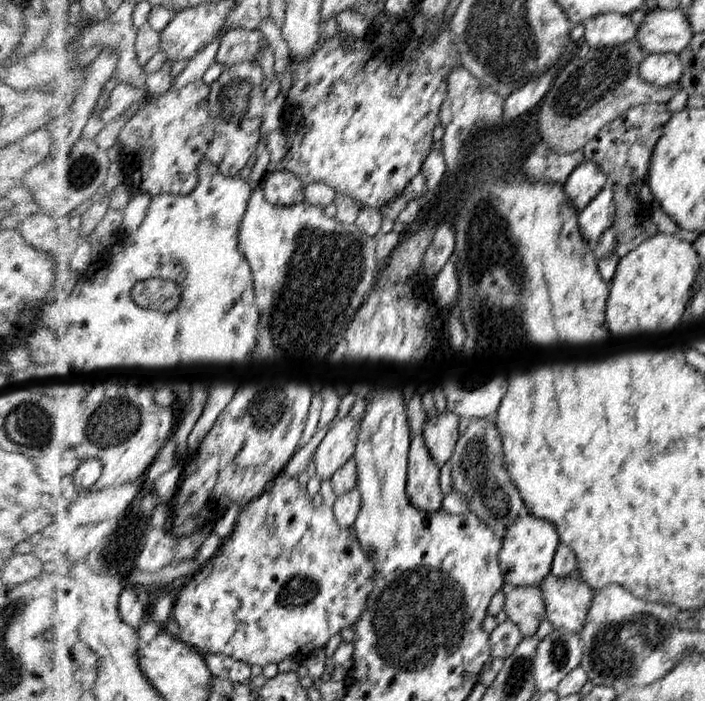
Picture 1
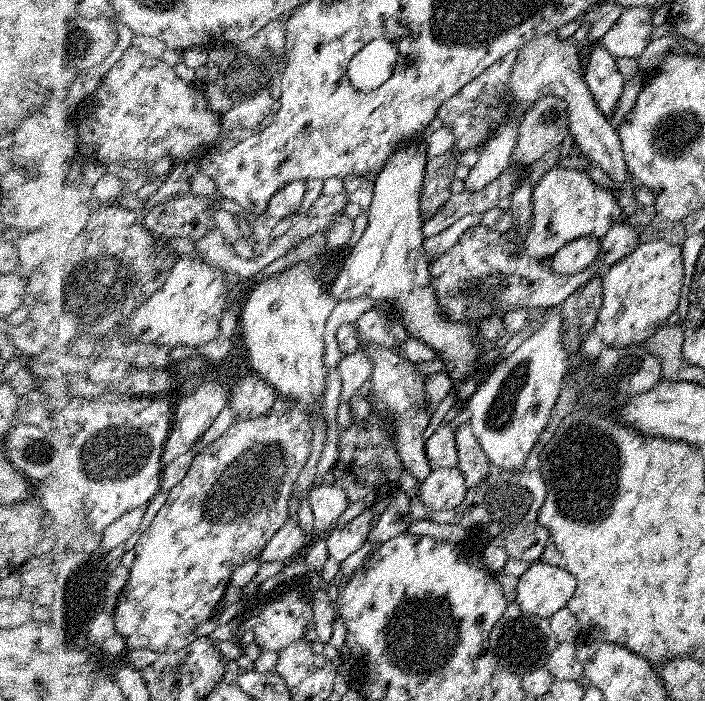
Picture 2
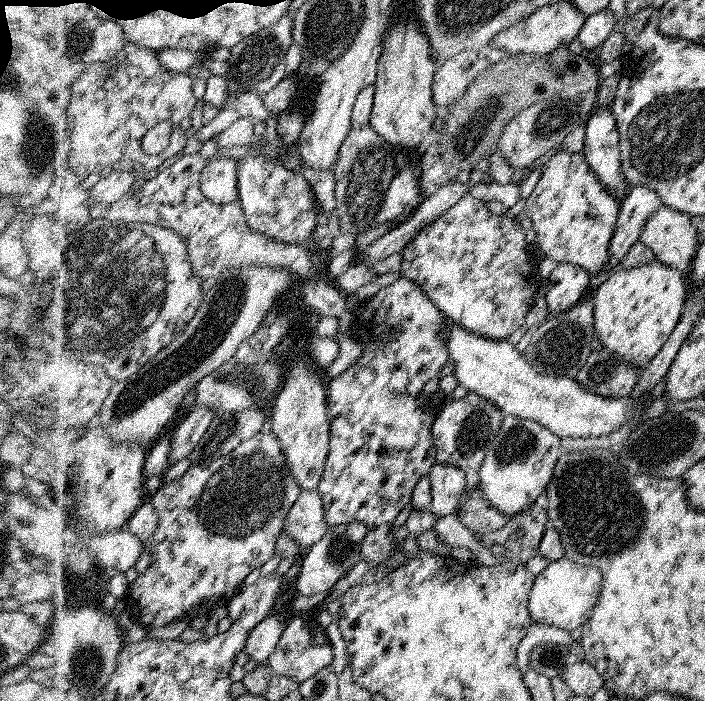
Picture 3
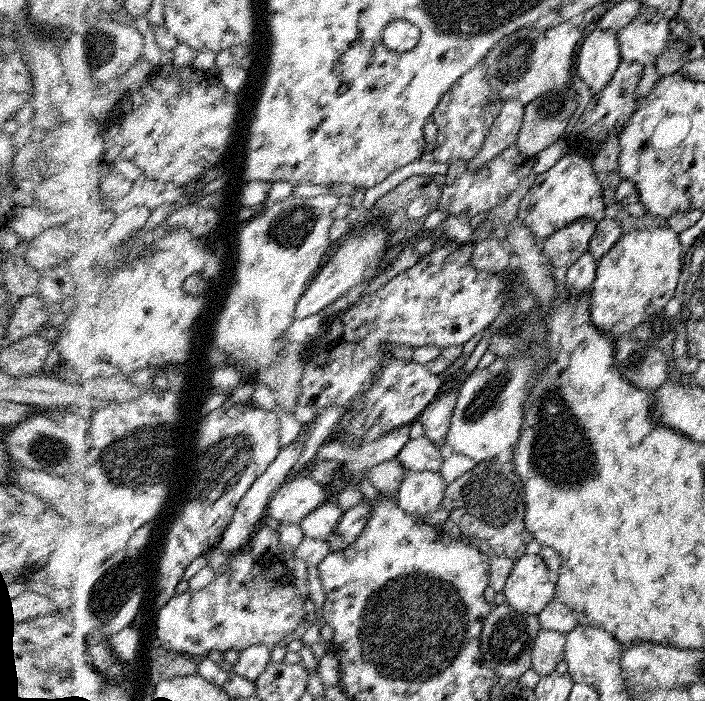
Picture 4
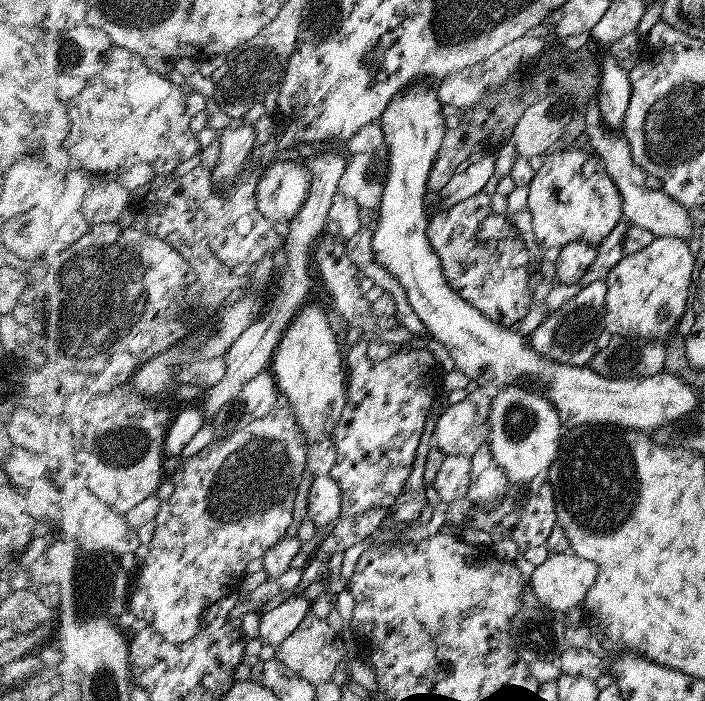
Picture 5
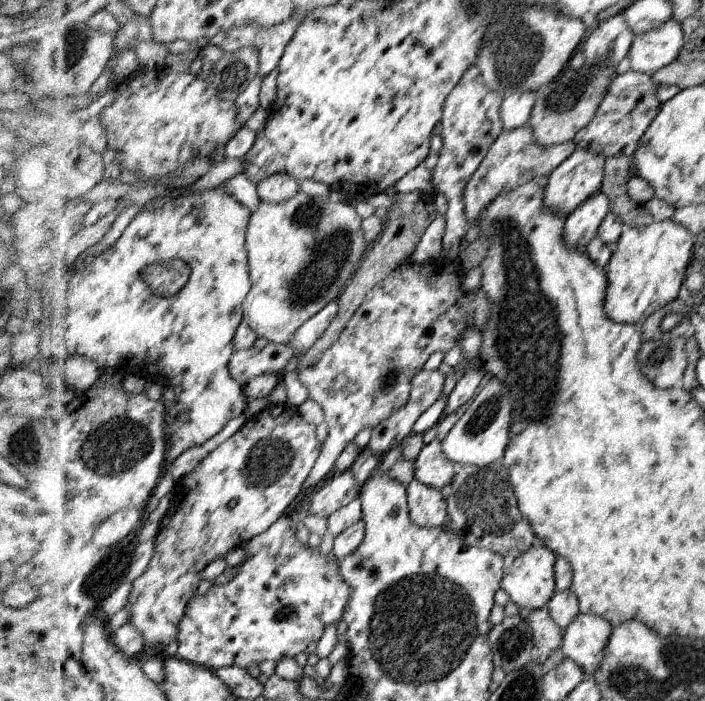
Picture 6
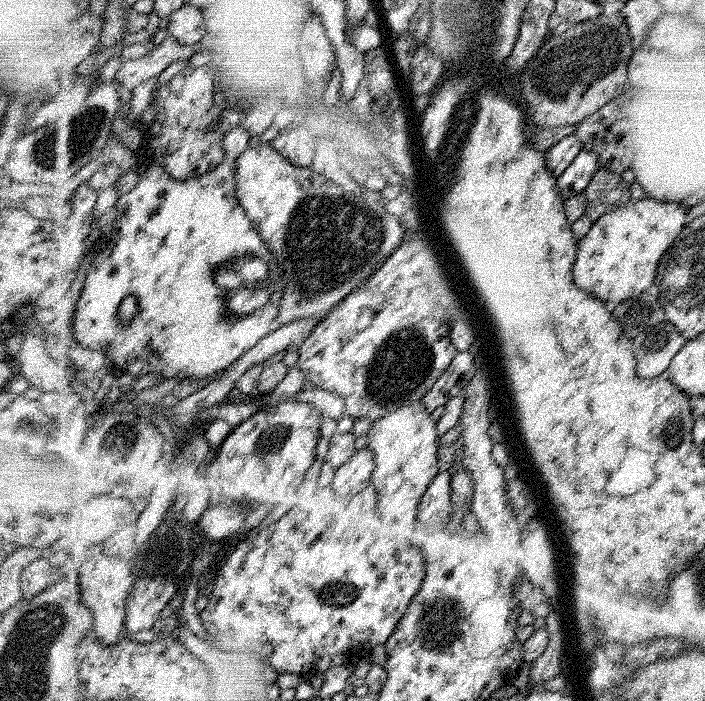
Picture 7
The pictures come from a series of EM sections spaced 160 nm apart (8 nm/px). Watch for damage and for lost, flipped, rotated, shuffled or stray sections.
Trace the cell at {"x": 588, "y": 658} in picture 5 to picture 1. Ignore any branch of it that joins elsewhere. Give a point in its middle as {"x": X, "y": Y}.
{"x": 527, "y": 607}

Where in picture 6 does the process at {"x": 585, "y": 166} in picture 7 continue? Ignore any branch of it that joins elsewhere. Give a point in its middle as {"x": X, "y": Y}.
{"x": 584, "y": 225}

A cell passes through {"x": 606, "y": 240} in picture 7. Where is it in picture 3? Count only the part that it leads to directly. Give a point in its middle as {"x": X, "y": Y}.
{"x": 635, "y": 313}

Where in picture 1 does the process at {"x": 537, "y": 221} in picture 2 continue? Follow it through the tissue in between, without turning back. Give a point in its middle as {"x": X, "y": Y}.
{"x": 589, "y": 179}

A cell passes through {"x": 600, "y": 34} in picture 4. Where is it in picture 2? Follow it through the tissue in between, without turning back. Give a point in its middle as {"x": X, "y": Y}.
{"x": 606, "y": 81}

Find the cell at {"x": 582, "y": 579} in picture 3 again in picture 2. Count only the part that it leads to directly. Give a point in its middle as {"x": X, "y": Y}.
{"x": 545, "y": 589}

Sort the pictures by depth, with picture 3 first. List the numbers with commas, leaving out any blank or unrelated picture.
3, 5, 2, 4, 6, 1, 7

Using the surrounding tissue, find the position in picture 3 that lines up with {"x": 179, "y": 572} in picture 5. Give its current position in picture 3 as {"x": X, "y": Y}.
{"x": 172, "y": 583}

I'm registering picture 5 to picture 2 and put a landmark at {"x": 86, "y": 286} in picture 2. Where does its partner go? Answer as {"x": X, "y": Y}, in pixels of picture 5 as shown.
{"x": 79, "y": 297}

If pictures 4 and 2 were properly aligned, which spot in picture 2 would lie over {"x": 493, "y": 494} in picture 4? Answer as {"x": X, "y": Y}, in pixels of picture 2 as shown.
{"x": 507, "y": 496}

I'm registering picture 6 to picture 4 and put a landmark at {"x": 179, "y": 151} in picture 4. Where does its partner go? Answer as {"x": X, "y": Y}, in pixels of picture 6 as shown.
{"x": 149, "y": 147}

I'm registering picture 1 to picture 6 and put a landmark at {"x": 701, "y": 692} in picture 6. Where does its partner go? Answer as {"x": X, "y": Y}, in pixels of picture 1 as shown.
{"x": 700, "y": 676}

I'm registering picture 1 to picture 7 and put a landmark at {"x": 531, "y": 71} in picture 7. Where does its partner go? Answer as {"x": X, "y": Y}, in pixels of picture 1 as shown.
{"x": 558, "y": 79}

